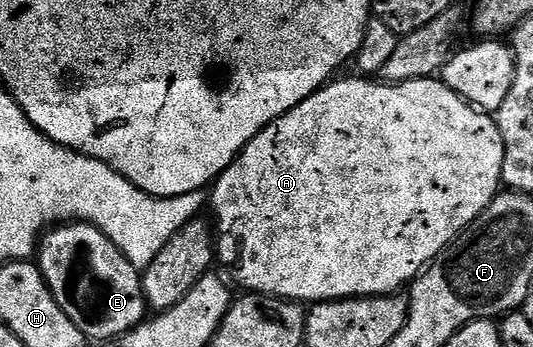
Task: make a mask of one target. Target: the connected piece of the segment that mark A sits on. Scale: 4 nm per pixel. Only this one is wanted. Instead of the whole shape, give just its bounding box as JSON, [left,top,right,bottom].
[211,75,505,303]

